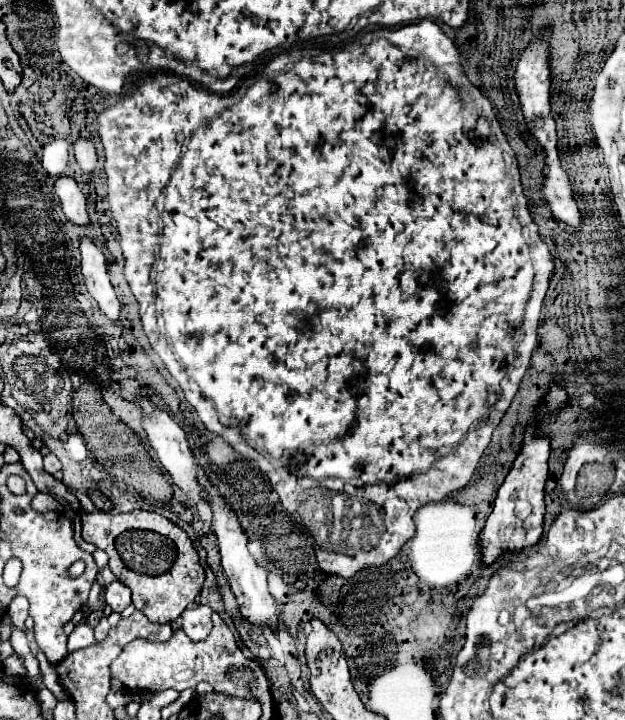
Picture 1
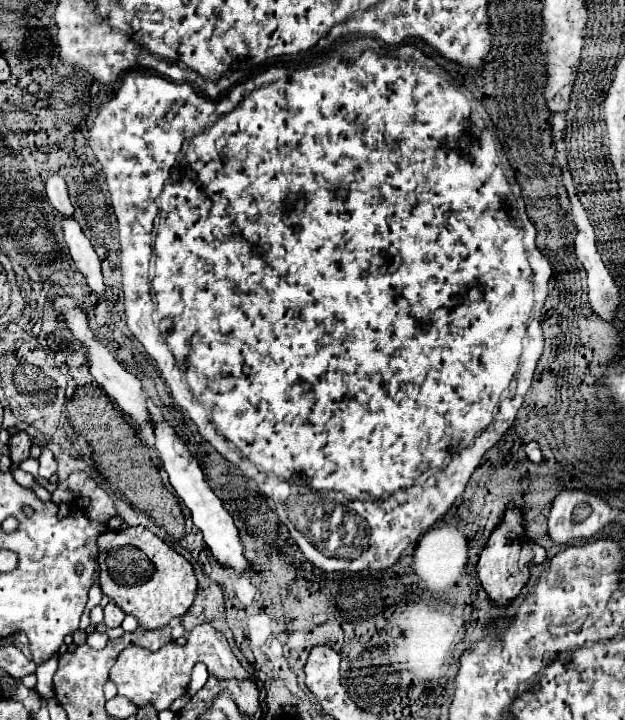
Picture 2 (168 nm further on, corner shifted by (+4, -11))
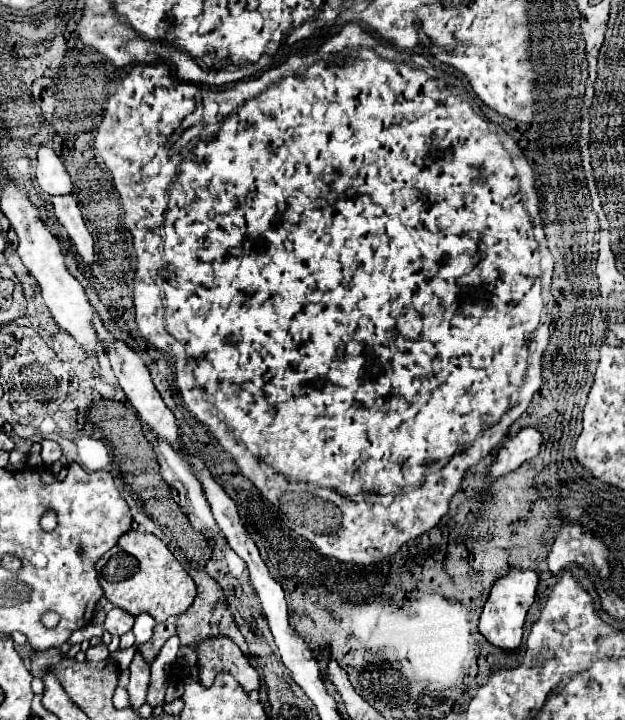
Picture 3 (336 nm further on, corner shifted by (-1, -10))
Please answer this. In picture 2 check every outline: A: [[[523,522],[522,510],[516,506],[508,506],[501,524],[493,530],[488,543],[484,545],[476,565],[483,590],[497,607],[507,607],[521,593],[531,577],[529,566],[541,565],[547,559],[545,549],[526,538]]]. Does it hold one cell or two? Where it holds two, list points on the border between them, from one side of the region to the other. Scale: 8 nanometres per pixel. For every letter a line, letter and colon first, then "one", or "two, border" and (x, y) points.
A: one

